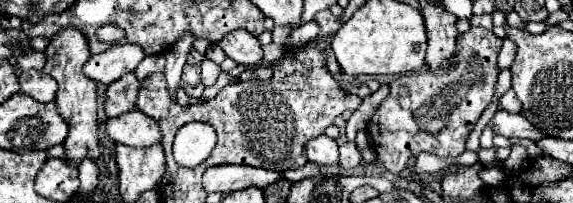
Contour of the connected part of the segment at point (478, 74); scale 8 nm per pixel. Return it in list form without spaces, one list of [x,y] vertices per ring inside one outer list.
[[[483,27],[465,31],[459,39],[459,61],[443,73],[415,71],[399,75],[391,81],[391,93],[381,101],[379,109],[371,117],[367,131],[373,139],[377,157],[385,163],[385,169],[399,175],[409,159],[427,151],[443,159],[455,159],[465,151],[465,141],[475,127],[483,111],[493,103],[495,83],[499,75],[497,55],[501,39]]]

